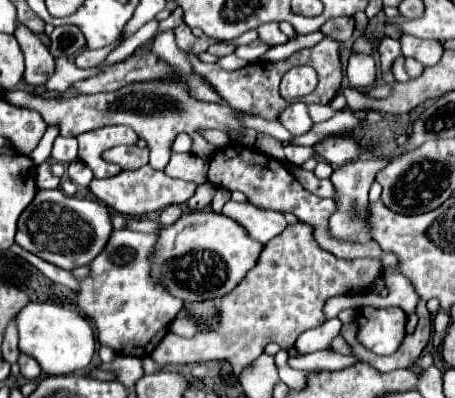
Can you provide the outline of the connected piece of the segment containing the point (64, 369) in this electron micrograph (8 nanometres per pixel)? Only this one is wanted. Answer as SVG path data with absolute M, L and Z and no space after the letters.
M28 303L16 315L20 353L30 355L46 375L68 375L82 371L94 355L94 331L78 313L52 303Z

